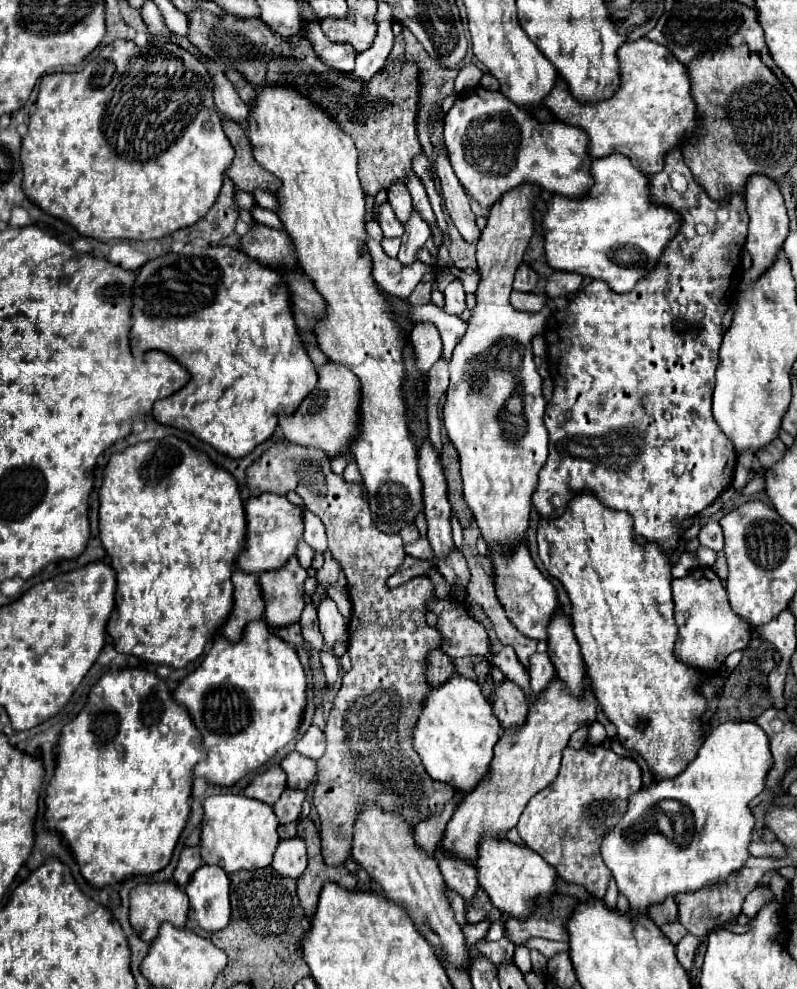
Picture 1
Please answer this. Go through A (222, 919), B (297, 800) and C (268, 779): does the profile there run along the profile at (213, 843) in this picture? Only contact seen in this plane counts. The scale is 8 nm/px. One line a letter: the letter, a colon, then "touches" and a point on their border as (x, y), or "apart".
A: touches (218, 866)
B: touches (275, 815)
C: touches (256, 799)

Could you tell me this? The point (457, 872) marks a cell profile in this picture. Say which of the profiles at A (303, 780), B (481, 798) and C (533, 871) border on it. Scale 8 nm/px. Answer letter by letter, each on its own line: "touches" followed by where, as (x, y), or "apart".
A: apart
B: touches (456, 857)
C: touches (477, 876)

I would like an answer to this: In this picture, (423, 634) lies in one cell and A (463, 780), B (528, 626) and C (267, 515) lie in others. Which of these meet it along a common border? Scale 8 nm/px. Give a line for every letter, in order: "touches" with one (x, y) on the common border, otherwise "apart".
A: touches (418, 753)
B: apart
C: touches (268, 492)

